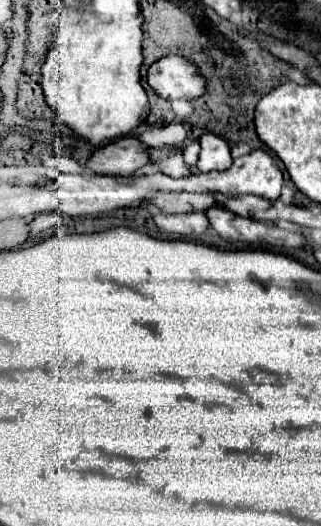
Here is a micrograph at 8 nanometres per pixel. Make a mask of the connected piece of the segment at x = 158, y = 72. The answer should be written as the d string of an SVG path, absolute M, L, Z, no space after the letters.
M169 53L147 69L147 83L163 99L197 99L205 93L205 77L197 65L183 55Z

